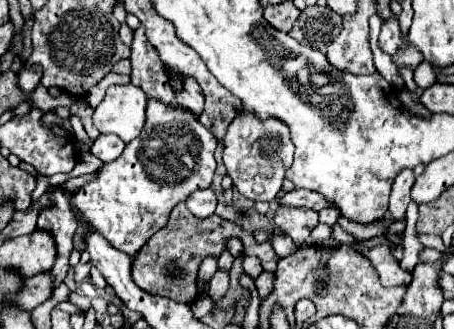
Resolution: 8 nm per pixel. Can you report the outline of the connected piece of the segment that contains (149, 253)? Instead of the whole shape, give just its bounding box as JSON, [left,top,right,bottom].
[133,203,255,303]

